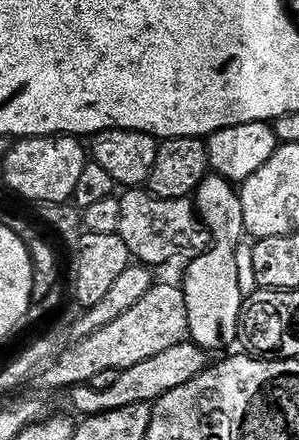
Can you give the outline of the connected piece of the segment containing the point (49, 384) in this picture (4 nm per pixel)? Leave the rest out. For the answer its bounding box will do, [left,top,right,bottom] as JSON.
[41,283,189,391]

